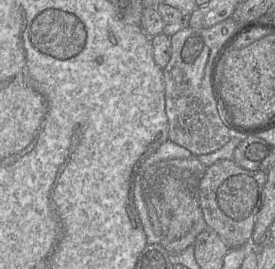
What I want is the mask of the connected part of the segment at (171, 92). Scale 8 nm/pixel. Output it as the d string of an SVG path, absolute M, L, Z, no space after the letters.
M229 17L210 28L187 26L170 37L171 56L163 69L165 110L169 124L168 140L186 148L194 156L215 152L232 137L218 117L209 77L216 52L239 25Z

